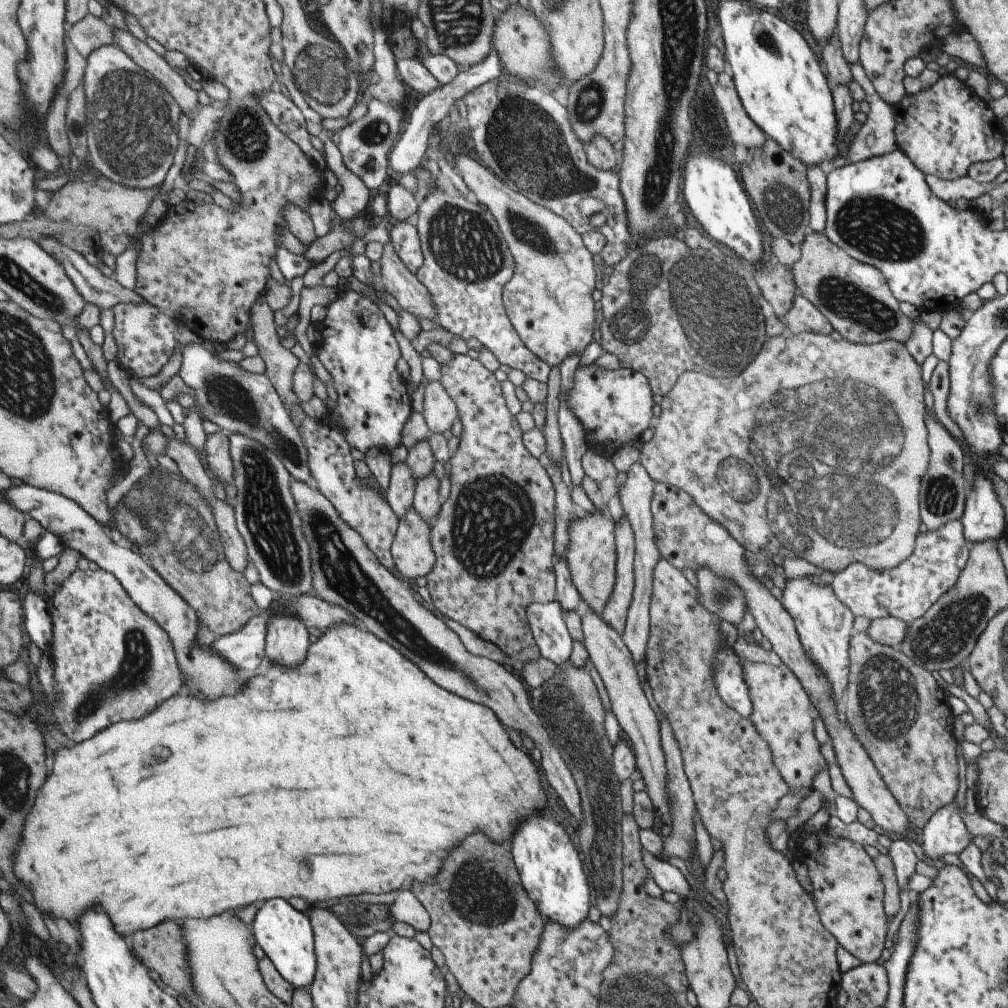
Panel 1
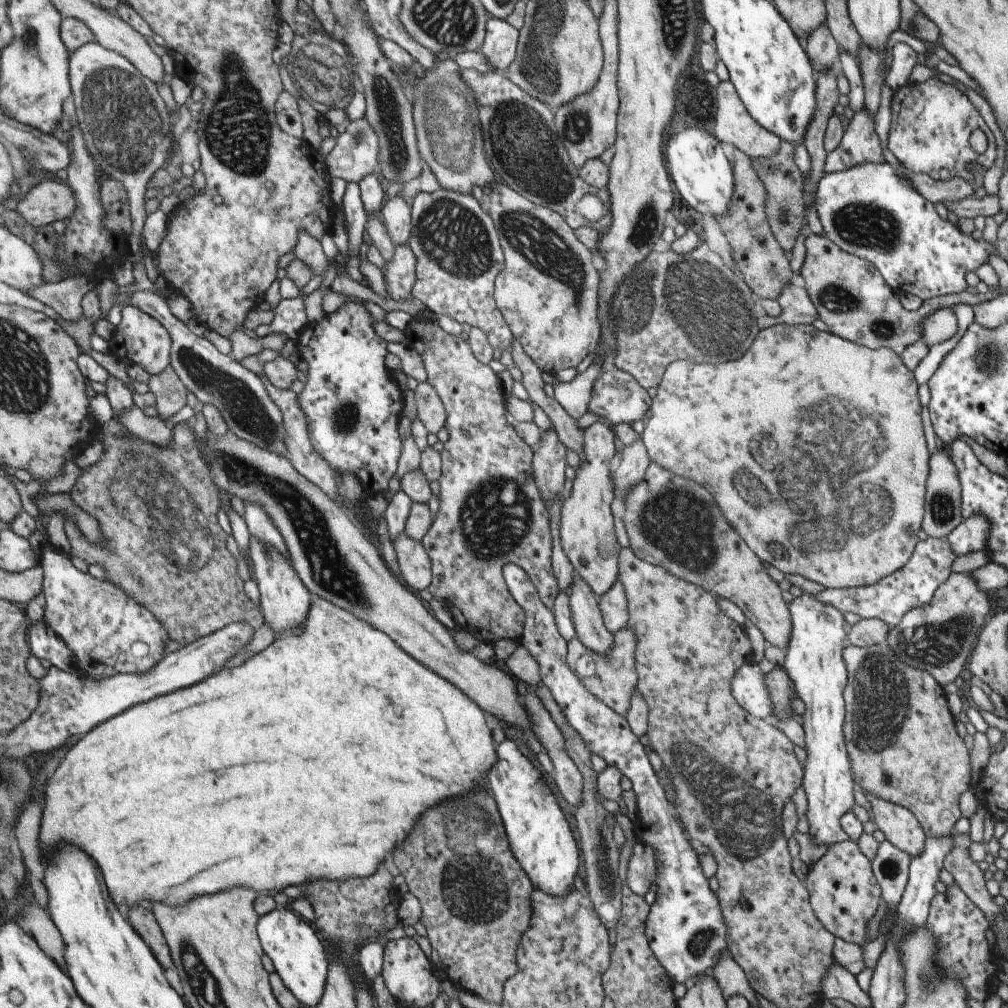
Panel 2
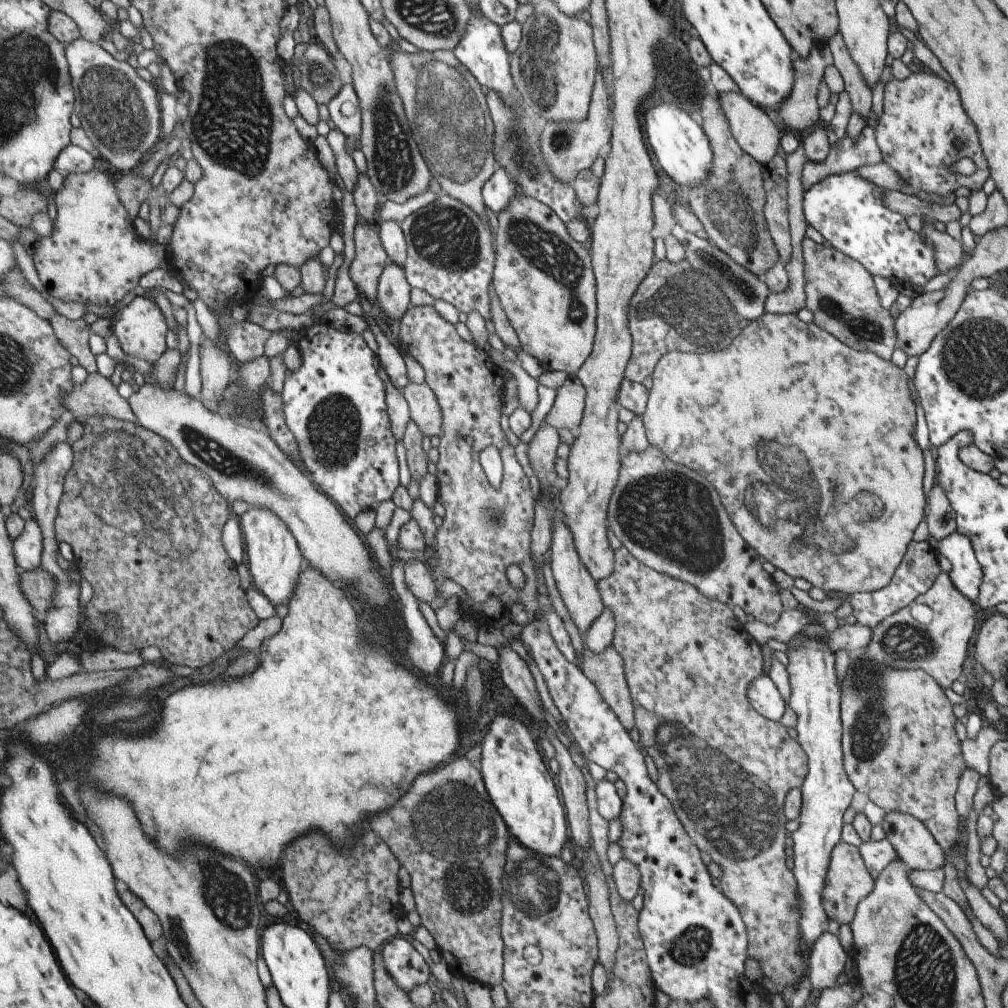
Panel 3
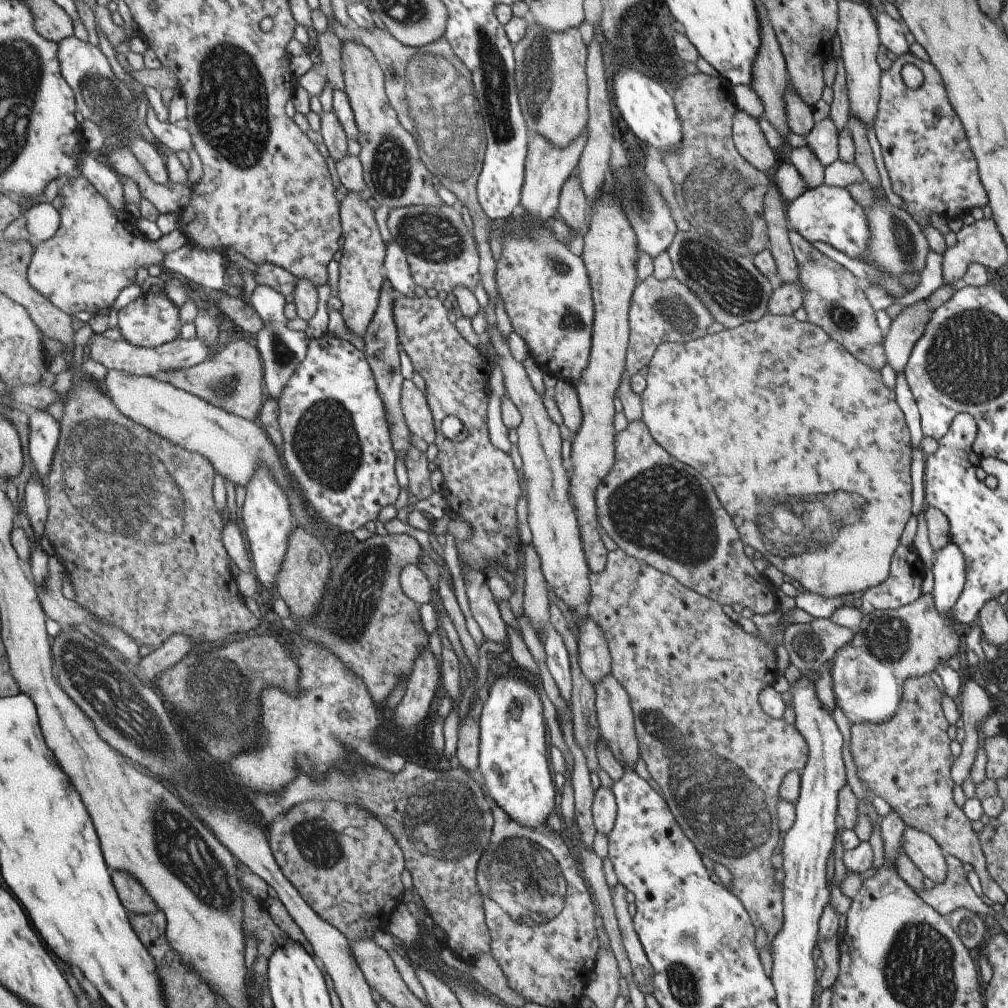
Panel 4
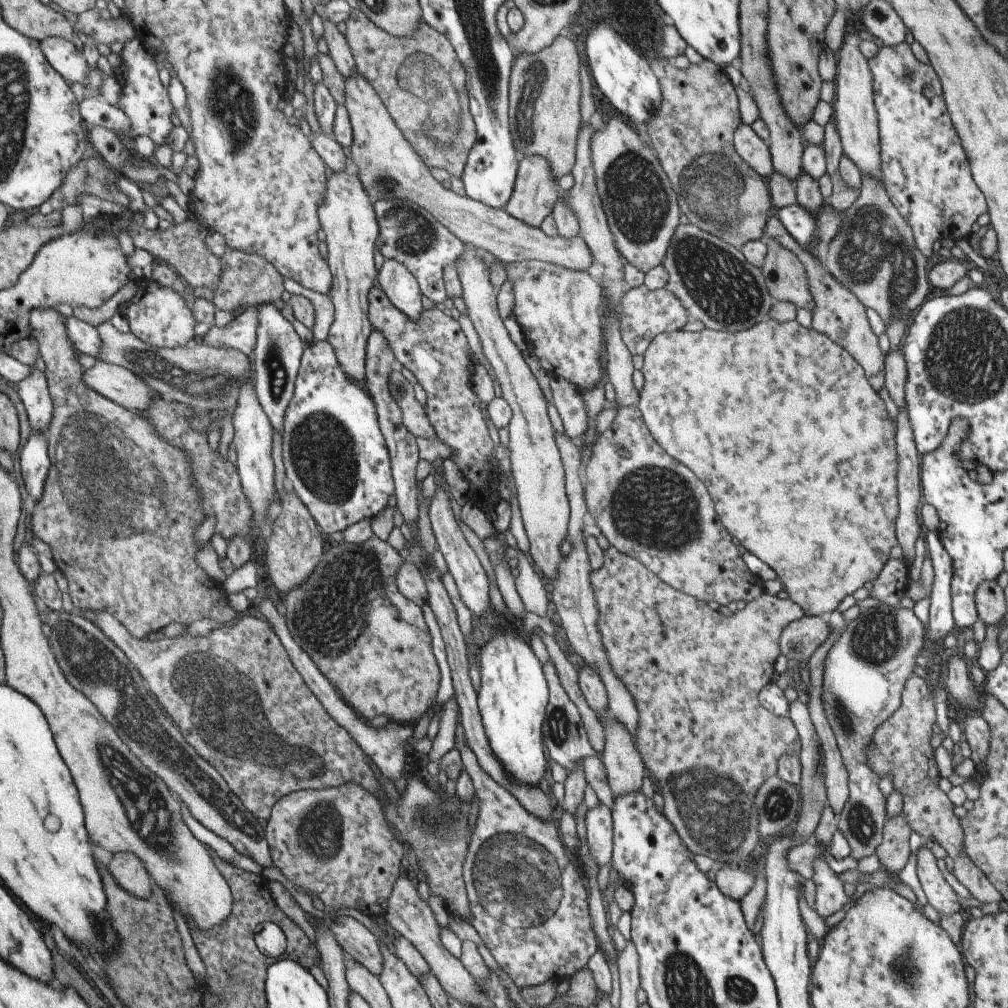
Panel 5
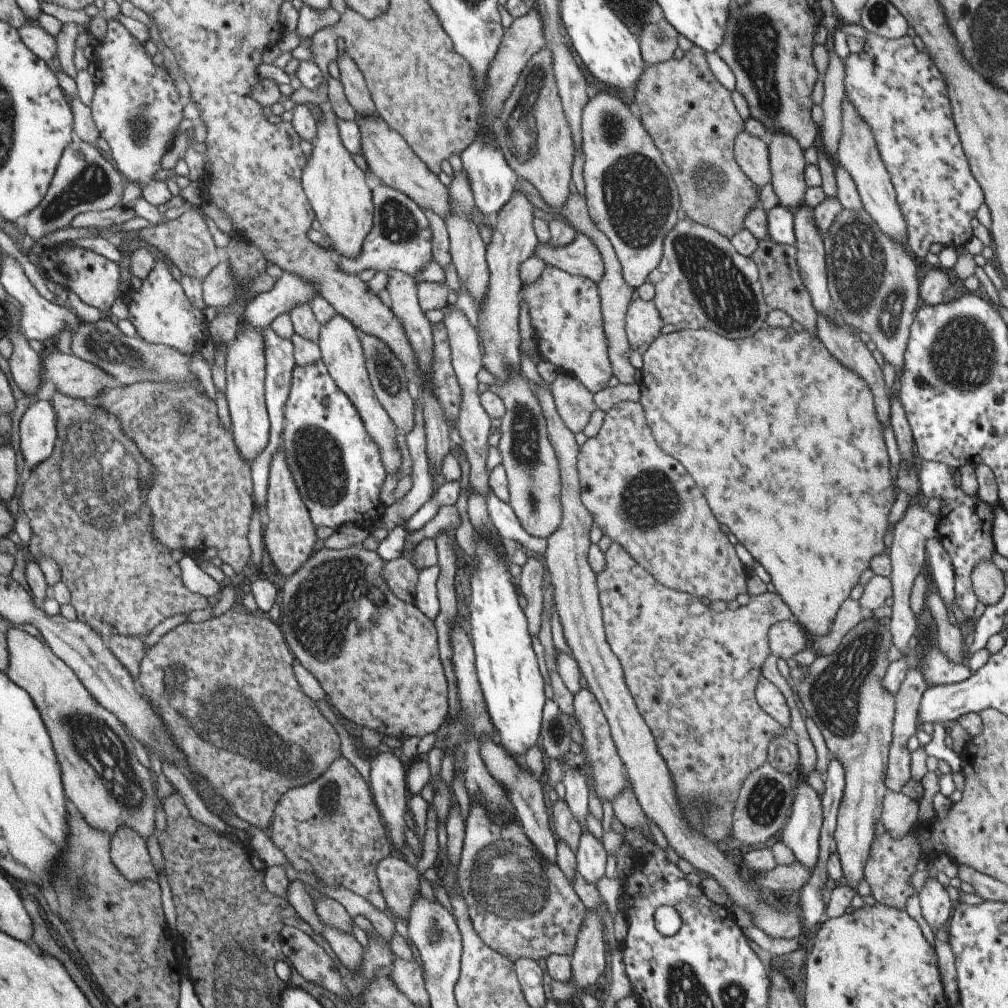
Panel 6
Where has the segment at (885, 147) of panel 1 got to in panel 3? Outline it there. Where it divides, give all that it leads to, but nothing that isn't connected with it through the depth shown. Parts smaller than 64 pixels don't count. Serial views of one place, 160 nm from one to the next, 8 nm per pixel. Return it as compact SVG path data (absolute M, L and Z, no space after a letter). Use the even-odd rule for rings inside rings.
M865 125L857 138L844 135L830 146L830 152L821 162L807 161L802 168L801 182L804 190L835 173L855 171L865 165L882 162L876 145L874 128Z

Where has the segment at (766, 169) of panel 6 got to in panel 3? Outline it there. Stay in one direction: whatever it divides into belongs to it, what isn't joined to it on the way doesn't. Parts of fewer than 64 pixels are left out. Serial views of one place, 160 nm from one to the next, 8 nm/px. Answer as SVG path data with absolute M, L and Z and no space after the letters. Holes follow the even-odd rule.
M733 91L718 92L716 101L723 116L728 120L730 133L733 135L739 148L761 166L769 162L775 152L777 152L777 144L780 144L779 128L777 125L761 109L751 104L751 101L747 100L741 93Z

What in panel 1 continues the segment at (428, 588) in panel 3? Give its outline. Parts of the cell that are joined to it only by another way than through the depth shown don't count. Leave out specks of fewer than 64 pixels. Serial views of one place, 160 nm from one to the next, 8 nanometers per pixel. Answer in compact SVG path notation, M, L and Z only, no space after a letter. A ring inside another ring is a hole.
M412 506L398 518L390 555L397 574L404 582L409 578L426 576L435 564L435 555L430 545L430 528L431 522L421 518Z

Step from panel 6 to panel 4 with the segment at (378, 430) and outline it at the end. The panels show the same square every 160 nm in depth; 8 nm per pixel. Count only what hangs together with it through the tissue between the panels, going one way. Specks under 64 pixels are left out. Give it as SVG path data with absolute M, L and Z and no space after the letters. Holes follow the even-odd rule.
M347 192L337 203L343 247L339 256L339 278L336 296L341 302L339 314L350 333L363 338L378 304L380 286L384 280L382 270L384 245L374 220L374 212L368 207L365 194Z

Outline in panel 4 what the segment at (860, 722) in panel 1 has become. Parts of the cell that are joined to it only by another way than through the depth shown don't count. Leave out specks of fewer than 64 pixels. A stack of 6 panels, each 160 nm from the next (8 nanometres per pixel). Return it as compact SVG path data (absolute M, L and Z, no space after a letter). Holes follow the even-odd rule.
M929 675L907 678L903 682L899 706L887 722L851 724L849 752L857 778L865 784L871 796L878 796L891 810L895 810L905 827L921 830L933 838L944 855L953 856L959 862L972 866L979 878L983 895L989 902L1003 905L1007 897L987 874L984 856L977 835L971 829L971 822L952 799L954 783L950 767L954 758L946 734L951 721L945 720L943 716L941 698L941 690Z

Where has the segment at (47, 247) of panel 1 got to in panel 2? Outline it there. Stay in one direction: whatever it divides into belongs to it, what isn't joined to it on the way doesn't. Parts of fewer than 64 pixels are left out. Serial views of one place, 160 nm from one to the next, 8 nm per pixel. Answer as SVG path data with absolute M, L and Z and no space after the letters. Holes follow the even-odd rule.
M151 291L132 292L128 296L126 304L114 304L103 316L112 325L117 326L121 319L120 311L126 305L137 307L161 323L170 336L170 366L174 373L184 384L186 390L191 392L201 404L211 405L217 409L226 427L235 433L238 439L250 442L253 446L274 452L282 457L287 456L285 446L285 437L287 436L280 410L269 398L260 376L245 369L230 354L221 354L211 342L202 336L191 333L182 322L171 314L165 299Z

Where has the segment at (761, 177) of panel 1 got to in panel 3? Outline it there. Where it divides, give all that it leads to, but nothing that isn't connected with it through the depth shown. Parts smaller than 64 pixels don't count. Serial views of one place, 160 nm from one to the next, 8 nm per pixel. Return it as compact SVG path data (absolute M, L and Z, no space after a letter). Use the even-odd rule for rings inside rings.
M775 153L773 158L761 167L762 185L766 192L763 209L766 229L778 252L779 261L786 264L792 249L788 231L786 162L783 156Z

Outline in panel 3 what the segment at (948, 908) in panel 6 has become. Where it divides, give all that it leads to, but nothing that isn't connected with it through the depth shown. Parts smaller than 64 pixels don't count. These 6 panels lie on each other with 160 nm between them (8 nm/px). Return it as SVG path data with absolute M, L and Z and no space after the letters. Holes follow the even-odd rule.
M889 811L879 825L884 838L909 870L930 871L945 863L941 847L917 818L902 812Z

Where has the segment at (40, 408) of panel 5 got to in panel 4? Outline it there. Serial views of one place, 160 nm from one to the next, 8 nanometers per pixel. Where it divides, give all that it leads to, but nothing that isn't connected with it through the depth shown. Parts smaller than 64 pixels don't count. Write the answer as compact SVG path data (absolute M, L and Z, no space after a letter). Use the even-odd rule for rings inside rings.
M37 408L30 416L30 456L41 478L47 480L59 448L59 422L47 412Z

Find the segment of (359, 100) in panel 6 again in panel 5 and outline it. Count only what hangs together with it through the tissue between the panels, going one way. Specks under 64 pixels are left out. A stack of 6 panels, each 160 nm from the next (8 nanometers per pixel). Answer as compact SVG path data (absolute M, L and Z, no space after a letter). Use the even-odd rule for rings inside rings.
M322 20L322 36L328 46L328 55L331 57L339 74L346 79L351 71L355 71L355 63L345 37L337 31L336 24L330 20Z

